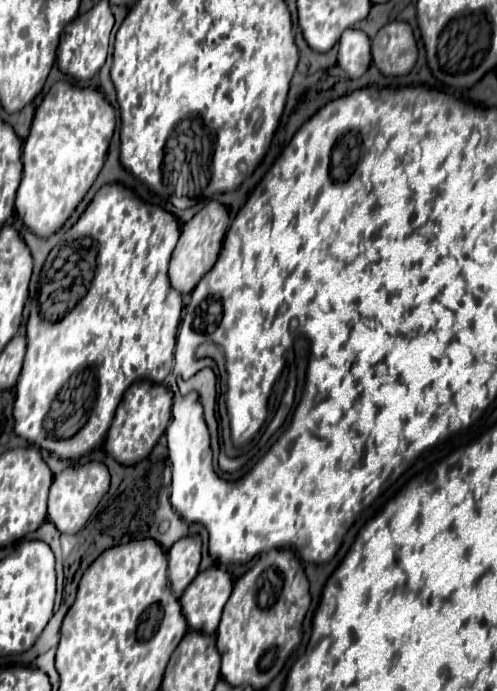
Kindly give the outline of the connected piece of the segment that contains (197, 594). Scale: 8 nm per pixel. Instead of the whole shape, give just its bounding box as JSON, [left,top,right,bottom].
[181,565,233,635]

